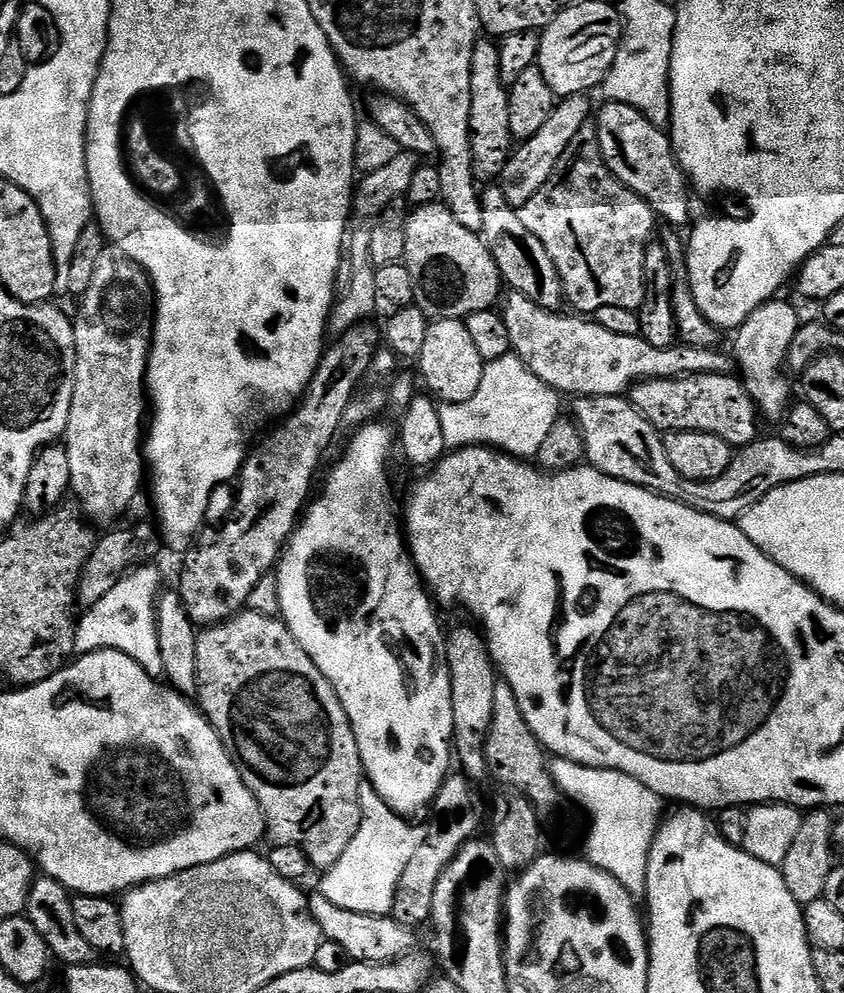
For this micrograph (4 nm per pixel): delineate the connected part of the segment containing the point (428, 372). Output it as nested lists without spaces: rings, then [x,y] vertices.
[[[440,319],[431,321],[424,338],[424,346],[418,357],[422,376],[439,401],[461,404],[478,392],[484,373],[485,360],[475,349],[474,341],[463,320]]]

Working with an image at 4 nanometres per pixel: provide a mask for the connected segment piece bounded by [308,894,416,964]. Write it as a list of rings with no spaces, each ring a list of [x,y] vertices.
[[[316,894],[308,901],[308,909],[318,922],[323,939],[338,942],[338,946],[346,949],[349,961],[373,960],[376,964],[387,964],[390,960],[398,960],[413,951],[416,936],[411,927],[393,920],[391,915],[371,916],[358,914],[354,910],[342,910],[342,906],[334,906],[330,898]]]

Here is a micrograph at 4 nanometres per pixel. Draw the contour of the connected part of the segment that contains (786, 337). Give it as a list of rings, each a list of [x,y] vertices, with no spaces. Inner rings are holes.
[[[773,298],[768,303],[758,306],[758,310],[754,310],[754,314],[750,314],[750,318],[746,318],[746,322],[742,322],[734,332],[734,360],[744,381],[744,388],[760,409],[761,417],[768,419],[769,416],[772,420],[777,419],[776,421],[787,413],[793,399],[792,388],[788,385],[789,373],[785,368],[790,342],[794,342],[794,334],[802,323],[802,317],[796,313],[795,306],[780,299]]]

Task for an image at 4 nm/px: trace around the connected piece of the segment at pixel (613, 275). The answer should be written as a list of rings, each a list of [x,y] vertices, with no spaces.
[[[595,123],[584,124],[582,130],[574,134],[562,158],[558,158],[558,166],[554,166],[554,174],[550,174],[546,186],[542,186],[542,190],[538,190],[538,194],[534,194],[534,198],[530,198],[530,202],[518,211],[526,230],[530,230],[542,246],[546,246],[546,254],[550,254],[562,278],[567,303],[573,304],[577,313],[594,314],[602,310],[602,306],[622,306],[622,310],[631,312],[639,310],[648,289],[644,281],[644,267],[650,259],[648,243],[656,232],[658,217],[651,204],[647,204],[637,192],[631,192],[608,169]]]

